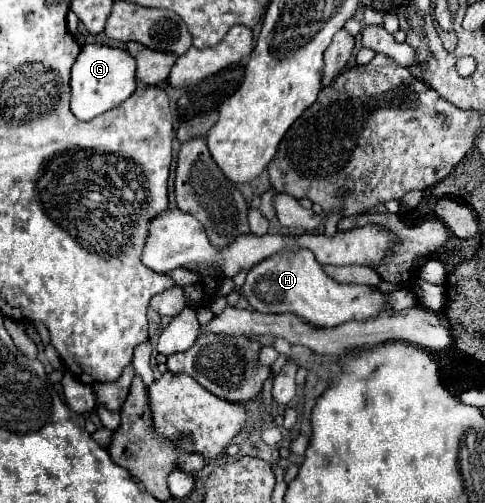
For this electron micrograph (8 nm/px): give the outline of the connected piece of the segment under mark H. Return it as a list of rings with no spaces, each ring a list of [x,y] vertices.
[[[285,249],[257,263],[241,287],[251,307],[259,313],[295,313],[319,327],[337,327],[345,321],[363,321],[387,311],[385,295],[367,285],[343,285],[333,281],[309,249]]]

